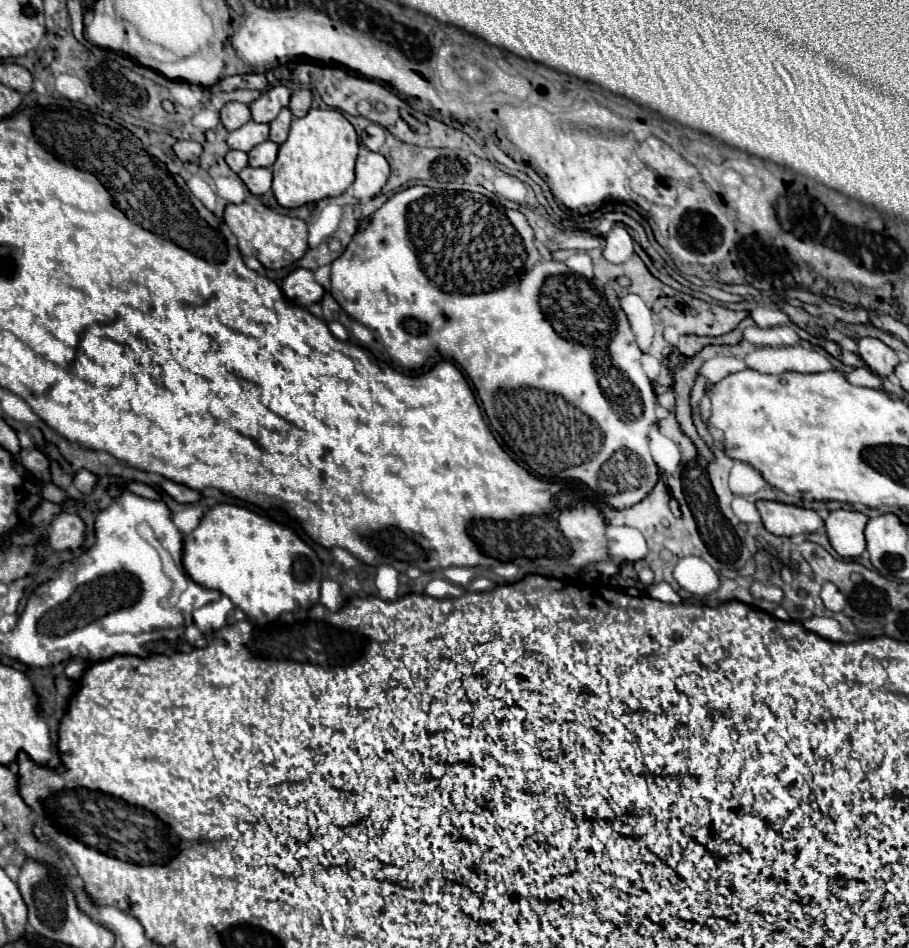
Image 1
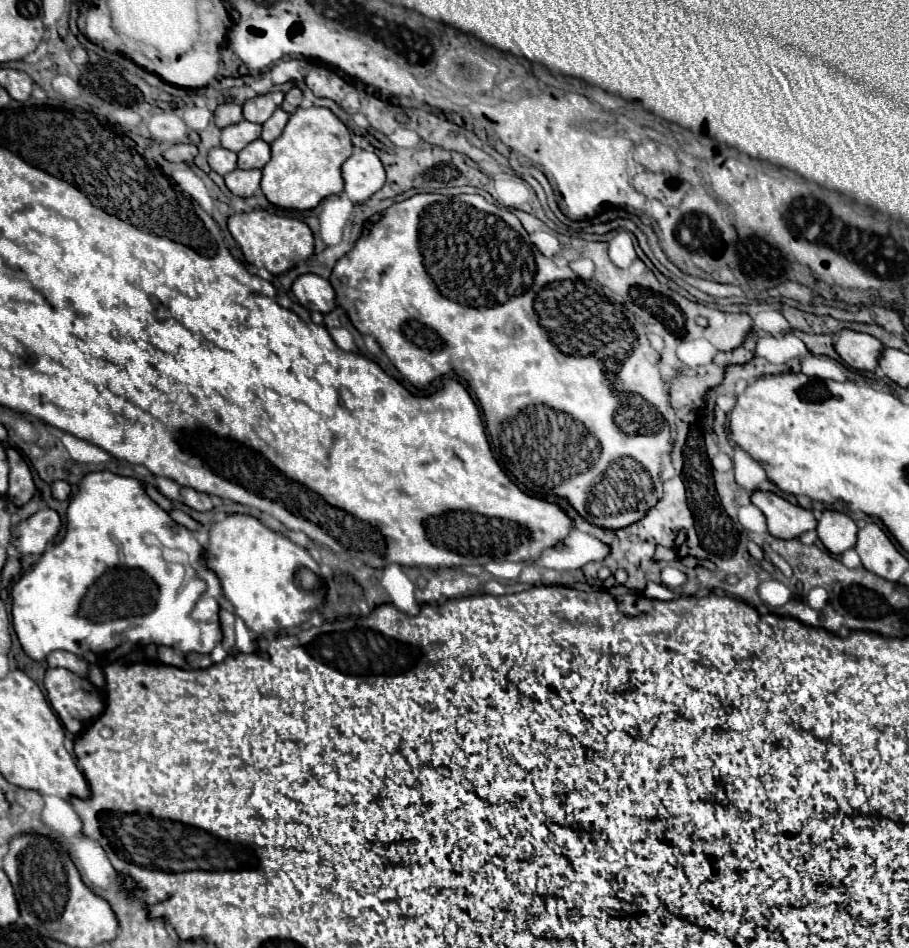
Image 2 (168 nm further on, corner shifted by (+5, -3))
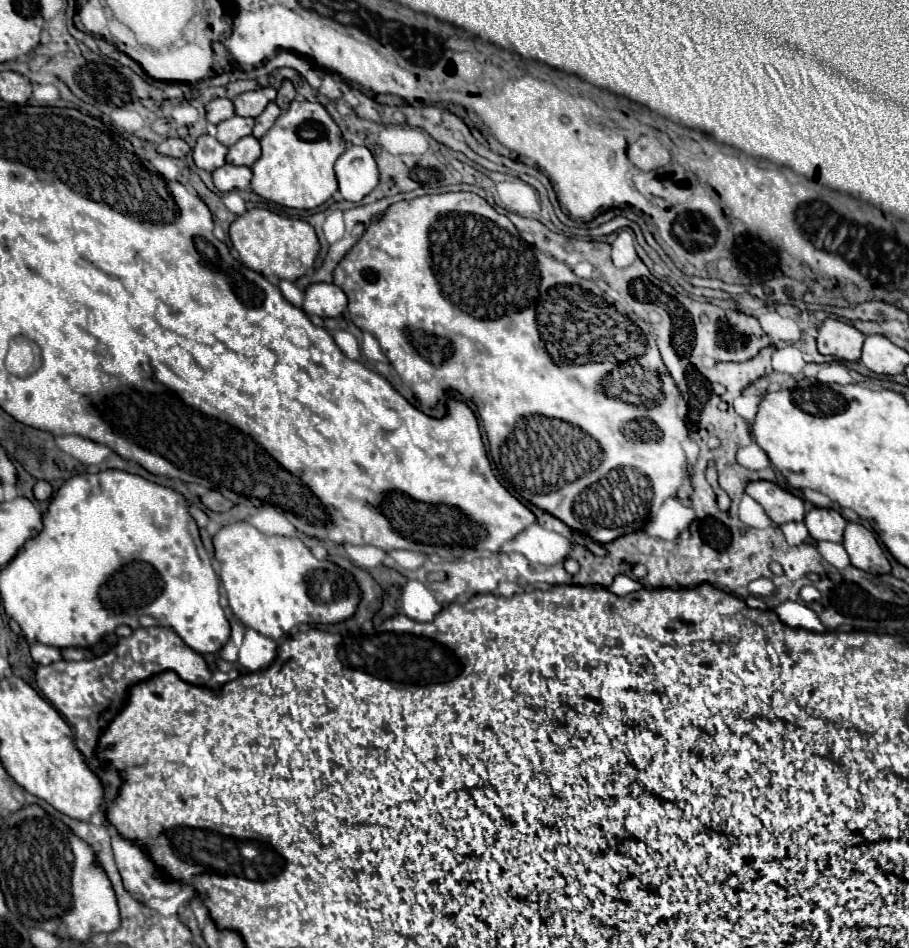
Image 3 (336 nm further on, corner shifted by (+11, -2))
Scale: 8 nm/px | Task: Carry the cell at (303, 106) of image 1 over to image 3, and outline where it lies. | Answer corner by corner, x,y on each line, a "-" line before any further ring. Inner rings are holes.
284,80
284,82
282,82
282,86
280,86
280,90
278,90
276,104
278,104
282,110
286,110
286,108
290,106
290,102
294,100
294,96
296,96
296,92
294,92
292,82
290,82
290,80

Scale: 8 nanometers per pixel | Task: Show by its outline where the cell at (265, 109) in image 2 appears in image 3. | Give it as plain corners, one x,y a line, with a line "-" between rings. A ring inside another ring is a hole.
258,88
252,92
242,92
234,98
234,108
238,116
250,116
256,118
258,114
262,114
262,110
266,108
268,102
276,100
276,90
274,88

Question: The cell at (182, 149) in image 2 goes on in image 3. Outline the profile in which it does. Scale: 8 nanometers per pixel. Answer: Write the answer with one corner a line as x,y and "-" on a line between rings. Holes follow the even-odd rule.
166,138
158,144
158,152
172,158
184,158
190,152
190,146
182,138

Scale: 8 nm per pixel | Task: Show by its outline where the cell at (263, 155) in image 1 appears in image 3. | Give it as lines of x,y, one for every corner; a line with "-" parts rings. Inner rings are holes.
244,136
228,148
226,162
234,166
252,166
260,158
260,154
262,154
260,142
254,136

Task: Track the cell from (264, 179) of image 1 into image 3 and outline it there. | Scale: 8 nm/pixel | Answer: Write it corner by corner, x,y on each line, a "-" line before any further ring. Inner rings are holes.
224,164
212,172
212,180
222,194
230,190
248,190
252,180
252,170
246,166

